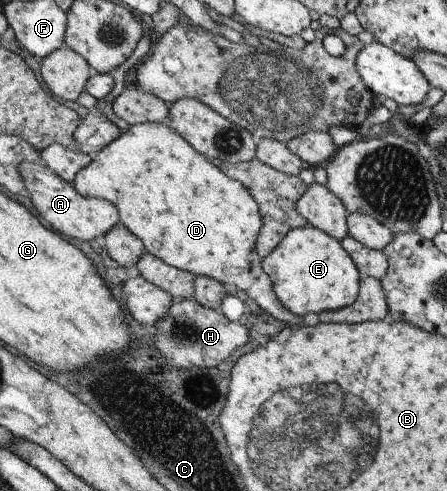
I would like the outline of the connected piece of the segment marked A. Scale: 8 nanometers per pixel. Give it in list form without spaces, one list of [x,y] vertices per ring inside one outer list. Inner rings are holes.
[[[42,161],[21,162],[18,170],[24,179],[26,194],[30,196],[41,219],[47,221],[57,233],[79,241],[91,241],[120,223],[120,211],[114,203],[103,198],[83,197],[72,183],[65,181]]]

